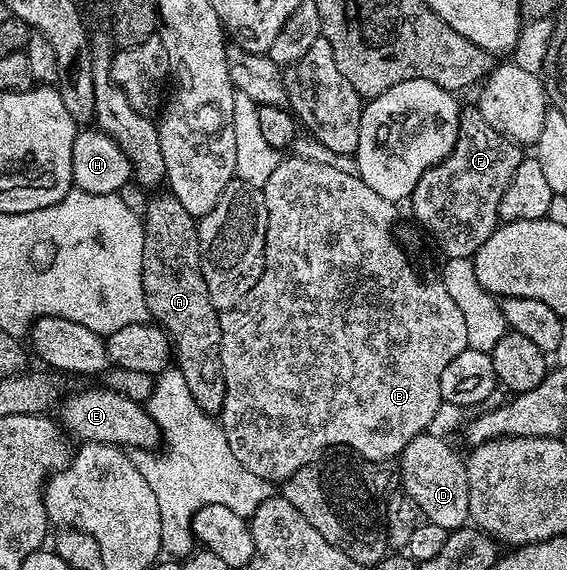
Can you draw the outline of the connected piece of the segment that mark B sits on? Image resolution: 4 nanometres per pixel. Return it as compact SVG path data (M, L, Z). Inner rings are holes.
M289 157L285 161L284 158L278 160L275 171L271 171L271 179L267 179L263 192L269 216L265 236L265 270L245 300L234 309L221 313L225 398L219 420L227 435L227 447L231 447L235 459L239 459L239 463L243 463L251 475L259 475L270 483L284 483L288 477L295 475L295 471L299 471L299 467L332 450L329 449L332 445L341 445L337 447L344 447L366 461L392 462L401 456L401 452L416 436L430 428L429 424L436 419L437 412L443 409L439 379L443 379L447 363L469 348L467 319L463 319L463 311L459 311L455 299L447 295L444 281L424 281L417 274L416 267L409 262L408 255L401 250L393 234L398 206L383 199L383 195L375 195L375 191L371 191L371 187L367 187L367 183L363 183L356 173L339 171L321 159L312 161L309 157Z

